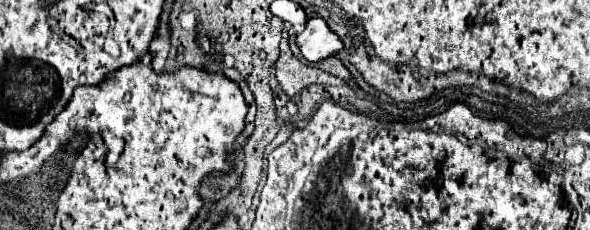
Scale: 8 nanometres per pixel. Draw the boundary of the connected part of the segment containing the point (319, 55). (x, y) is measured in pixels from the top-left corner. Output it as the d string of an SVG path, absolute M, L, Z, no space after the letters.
M312 17L306 21L304 31L296 37L296 45L302 51L304 59L310 63L318 63L344 49L340 37L334 31L330 31L326 21L320 17Z

